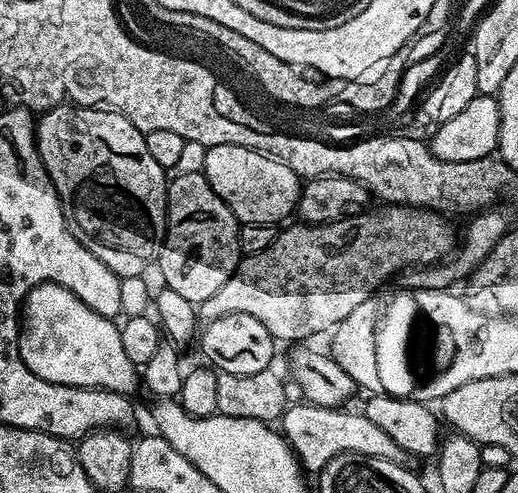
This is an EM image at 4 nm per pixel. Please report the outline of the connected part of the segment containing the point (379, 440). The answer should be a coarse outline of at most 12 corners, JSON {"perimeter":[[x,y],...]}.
{"perimeter":[[348,408],[285,410],[282,433],[305,471],[339,454],[401,464],[409,454]]}

